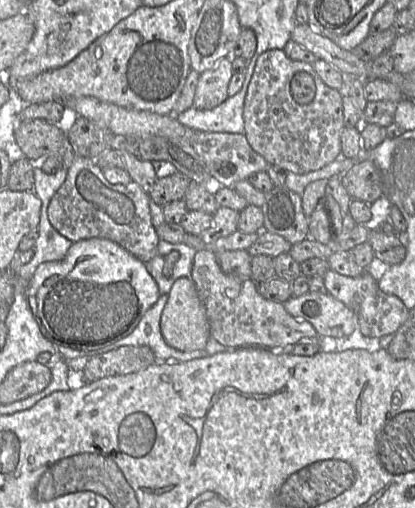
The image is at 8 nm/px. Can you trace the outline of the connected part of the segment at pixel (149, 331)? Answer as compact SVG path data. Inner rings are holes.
M160 295L158 300L143 315L136 328L127 337L96 350L78 351L54 345L64 360L80 357L89 357L97 353L116 349L122 346L145 345L152 349L155 358L166 359L165 364L176 364L193 359L204 358L220 352L228 351L229 348L220 344L211 335L208 338L206 347L203 350L183 352L169 346L160 330L160 319L162 311L167 303L168 295Z

